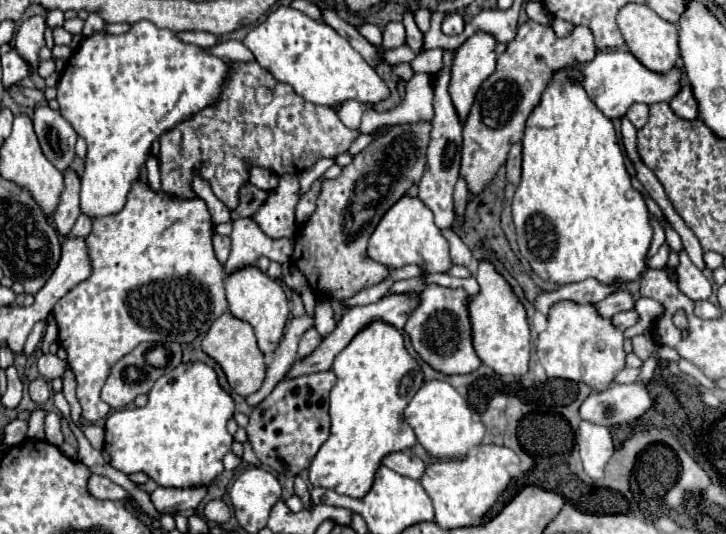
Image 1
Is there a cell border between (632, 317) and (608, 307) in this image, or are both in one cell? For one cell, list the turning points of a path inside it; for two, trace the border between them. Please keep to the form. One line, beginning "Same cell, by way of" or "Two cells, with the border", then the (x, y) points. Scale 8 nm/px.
Two cells, with the border (612, 319), (616, 314), (619, 314), (620, 312), (635, 309)

